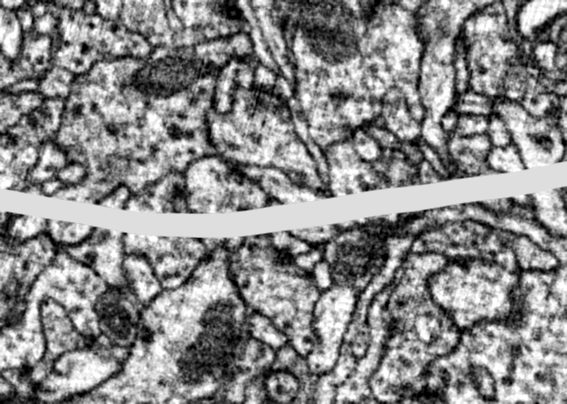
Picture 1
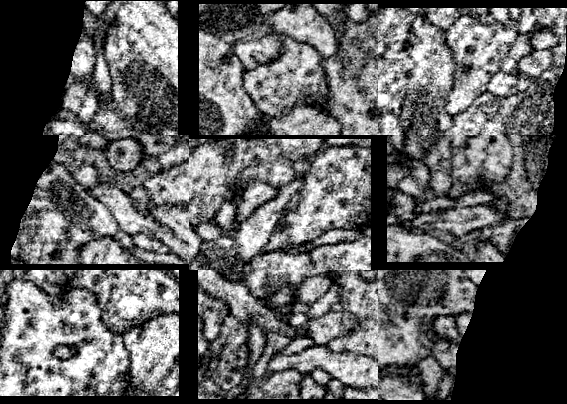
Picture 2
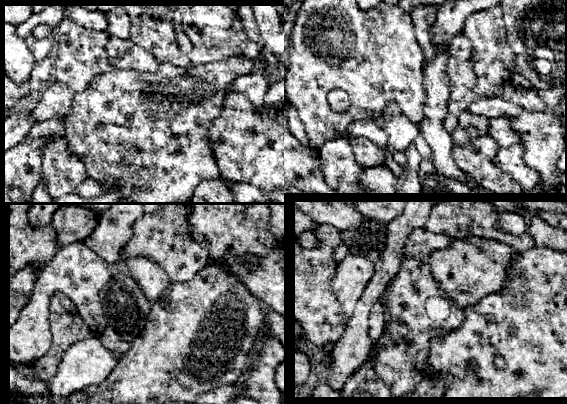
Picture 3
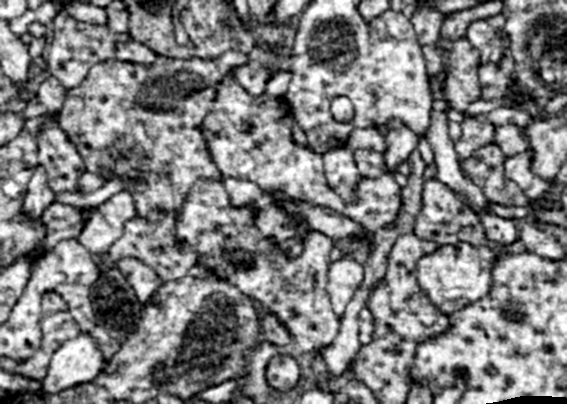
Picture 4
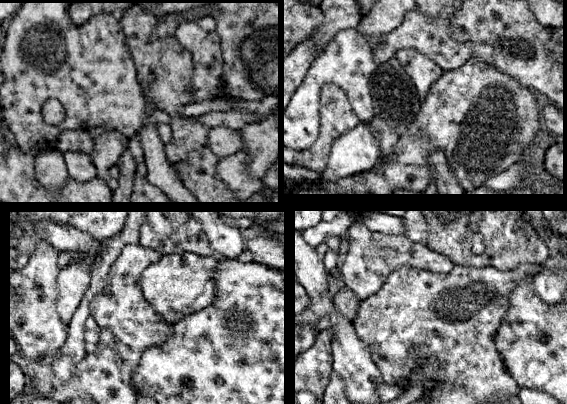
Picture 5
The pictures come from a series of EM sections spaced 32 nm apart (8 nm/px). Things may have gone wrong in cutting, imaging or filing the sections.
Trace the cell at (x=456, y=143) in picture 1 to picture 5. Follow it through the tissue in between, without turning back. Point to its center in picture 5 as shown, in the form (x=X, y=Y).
(x=200, y=173)

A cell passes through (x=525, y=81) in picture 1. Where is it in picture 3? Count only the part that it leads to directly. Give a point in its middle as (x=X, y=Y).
(x=494, y=61)

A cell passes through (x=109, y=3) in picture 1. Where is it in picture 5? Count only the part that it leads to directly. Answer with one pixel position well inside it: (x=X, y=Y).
(x=419, y=225)

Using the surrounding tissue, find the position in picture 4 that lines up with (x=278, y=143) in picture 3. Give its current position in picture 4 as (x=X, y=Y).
(x=273, y=138)

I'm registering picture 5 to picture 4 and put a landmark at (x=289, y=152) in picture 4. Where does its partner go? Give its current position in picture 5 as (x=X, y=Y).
(x=0, y=155)

